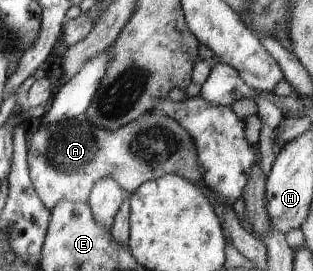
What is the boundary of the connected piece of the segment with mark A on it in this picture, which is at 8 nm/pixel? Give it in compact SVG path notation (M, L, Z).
M156 111L141 115L140 118L116 131L97 127L85 113L81 113L72 121L41 125L36 132L33 132L29 141L28 164L31 167L31 179L37 195L50 211L57 206L57 203L65 200L88 202L93 187L100 182L101 177L107 177L107 175L113 177L126 193L131 194L146 182L161 178L166 174L184 176L193 183L201 181L204 177L196 141L193 140L191 133L171 116Z

